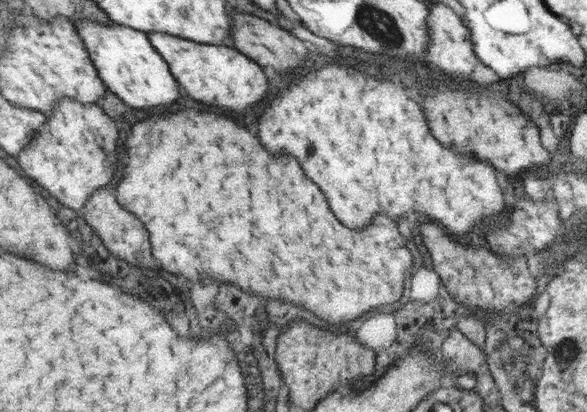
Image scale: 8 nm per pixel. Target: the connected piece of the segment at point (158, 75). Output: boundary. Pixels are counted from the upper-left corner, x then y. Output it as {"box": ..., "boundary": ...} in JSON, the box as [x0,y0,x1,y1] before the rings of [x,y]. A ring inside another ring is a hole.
{"box":[76,16,181,109],"boundary":[[[85,16],[76,23],[109,91],[115,92],[127,105],[137,109],[153,109],[159,105],[167,107],[171,103],[177,103],[177,99],[181,97],[181,83],[171,71],[165,56],[154,46],[149,33],[116,22],[107,25],[87,21]]]}

